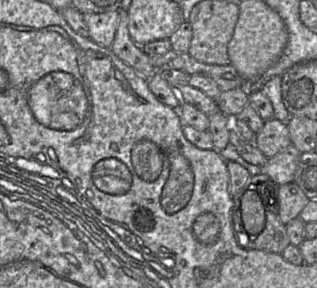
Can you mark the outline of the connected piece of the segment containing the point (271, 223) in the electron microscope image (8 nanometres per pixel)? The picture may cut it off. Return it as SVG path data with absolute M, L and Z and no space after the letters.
M263 172L251 175L247 183L233 196L233 232L237 243L246 249L258 249L268 252L281 254L290 244L286 233L285 224L283 224L277 213L265 210L265 227L259 234L250 234L246 231L241 218L241 198L247 190L260 188L266 192L266 187L261 183L275 184L277 186L277 200L279 184L272 181L269 176Z

